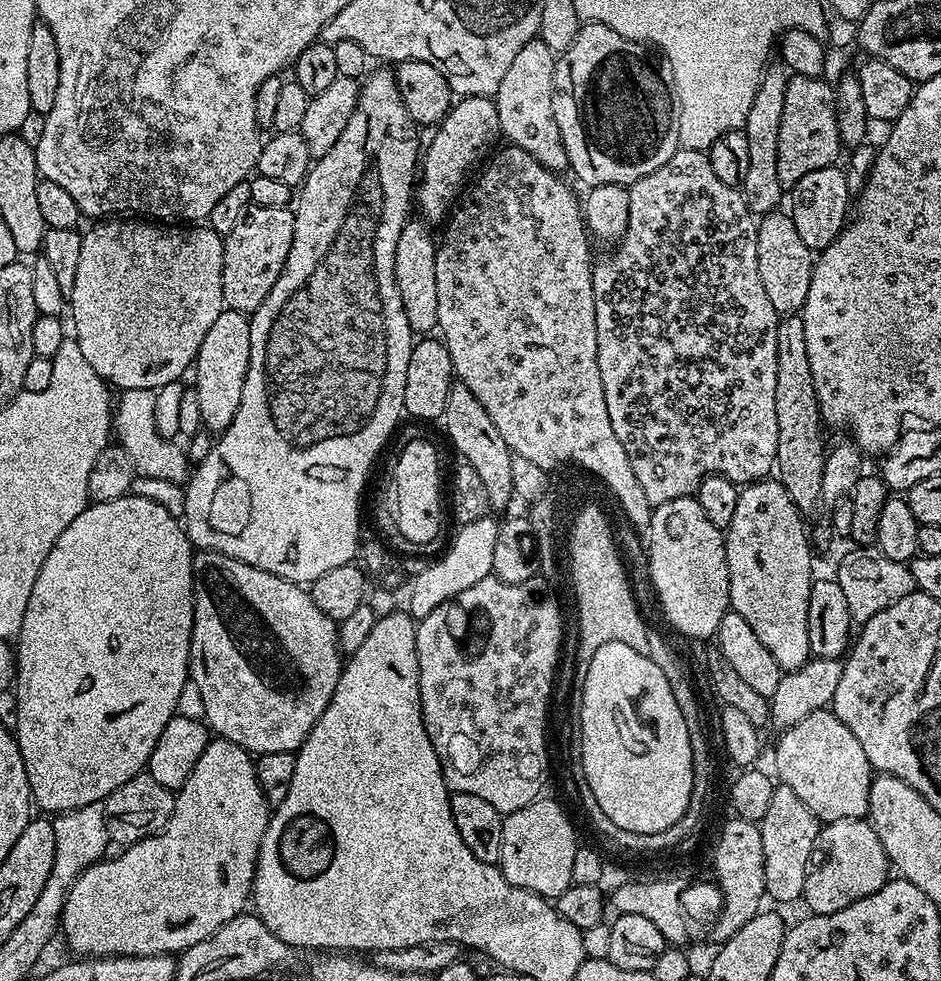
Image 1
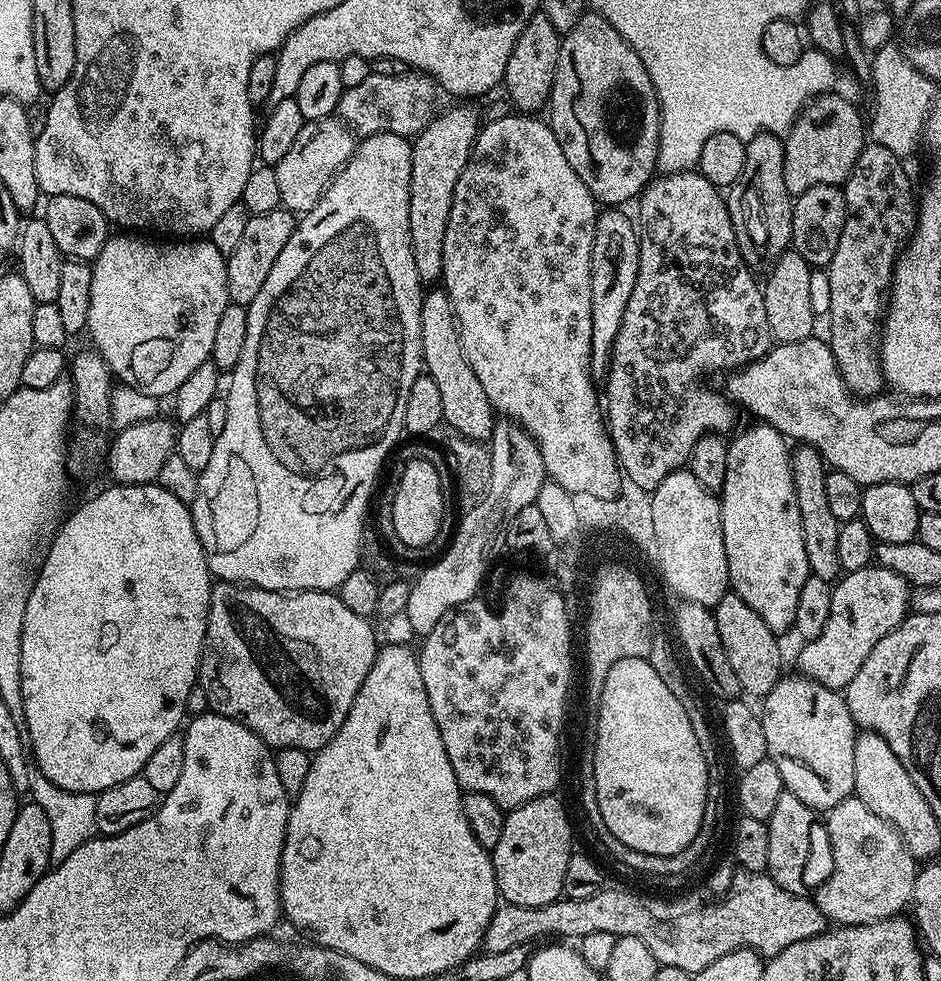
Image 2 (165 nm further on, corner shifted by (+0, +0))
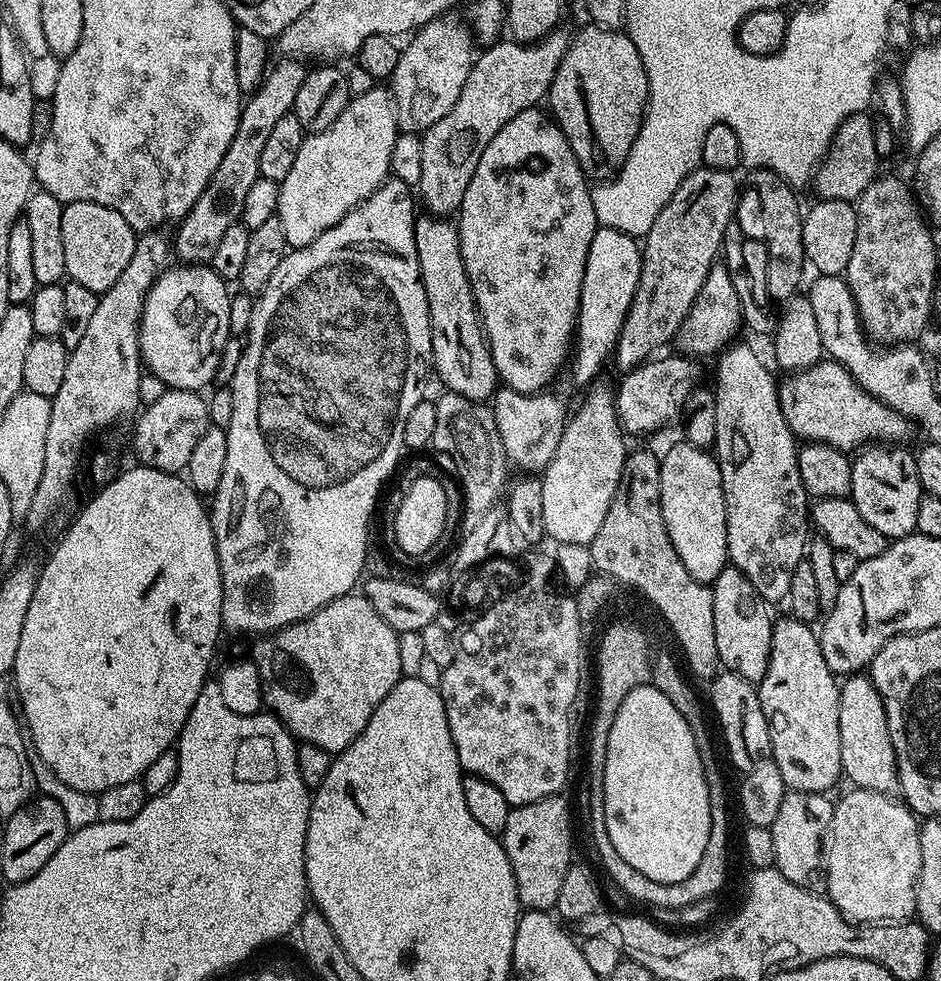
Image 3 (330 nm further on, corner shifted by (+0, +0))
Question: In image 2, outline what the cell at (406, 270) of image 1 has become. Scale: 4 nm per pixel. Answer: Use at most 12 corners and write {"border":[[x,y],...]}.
{"border":[[467,103],[415,137],[410,246],[421,281],[442,277],[454,186],[482,119]]}

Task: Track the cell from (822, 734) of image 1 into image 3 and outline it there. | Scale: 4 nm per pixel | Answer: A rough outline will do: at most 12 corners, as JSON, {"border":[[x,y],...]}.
{"border":[[777,619],[758,682],[793,792],[841,779],[840,684],[807,623]]}

